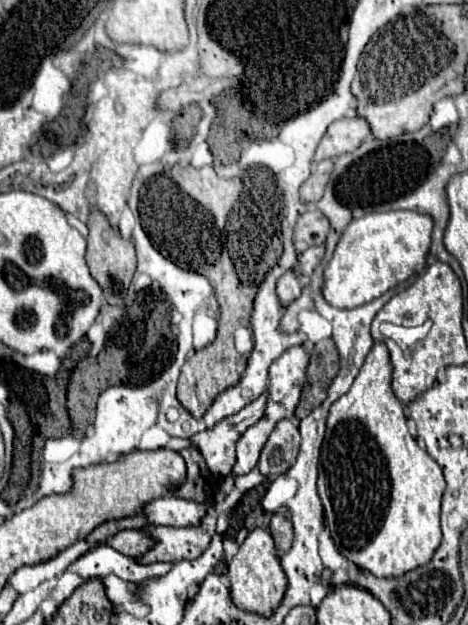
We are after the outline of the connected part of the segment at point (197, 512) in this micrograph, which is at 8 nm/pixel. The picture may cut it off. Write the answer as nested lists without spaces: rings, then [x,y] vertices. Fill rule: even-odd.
[[[174,495],[154,499],[146,505],[144,515],[154,525],[170,527],[194,527],[202,523],[214,501],[186,501]]]

